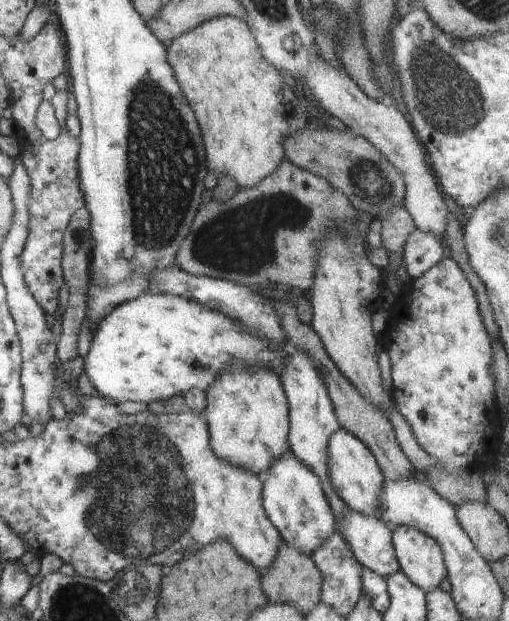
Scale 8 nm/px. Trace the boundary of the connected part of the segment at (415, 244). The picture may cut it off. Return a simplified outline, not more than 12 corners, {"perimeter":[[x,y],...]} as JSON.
{"perimeter":[[414,229],[403,248],[411,281],[445,256],[431,232]]}

